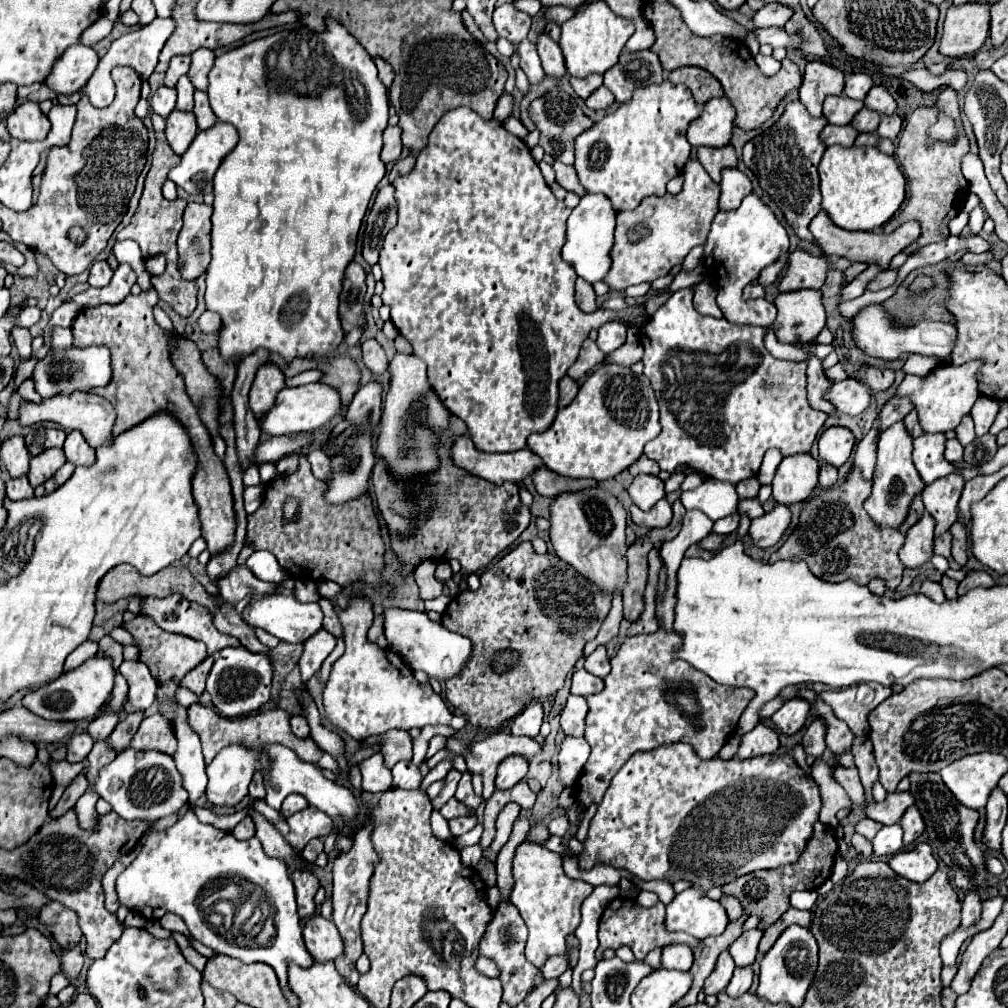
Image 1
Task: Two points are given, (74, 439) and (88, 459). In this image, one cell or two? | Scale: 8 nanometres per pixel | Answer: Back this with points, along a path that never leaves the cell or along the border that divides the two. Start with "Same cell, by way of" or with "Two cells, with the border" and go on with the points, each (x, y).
Same cell, by way of (76, 459)

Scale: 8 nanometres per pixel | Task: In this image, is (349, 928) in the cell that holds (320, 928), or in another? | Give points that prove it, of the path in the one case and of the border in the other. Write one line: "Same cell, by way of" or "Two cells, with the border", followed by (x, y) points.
Two cells, with the border (331, 919), (340, 931), (340, 936), (344, 943), (343, 956), (333, 961)

